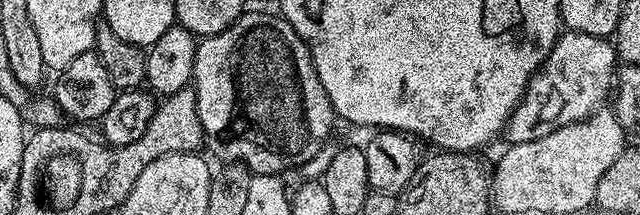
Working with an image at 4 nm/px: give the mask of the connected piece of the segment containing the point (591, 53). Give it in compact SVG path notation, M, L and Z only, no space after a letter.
M562 31L549 57L529 79L524 98L518 102L505 123L504 139L507 138L510 145L535 142L558 127L588 119L606 103L605 95L608 97L614 87L618 68L616 47L606 37Z

